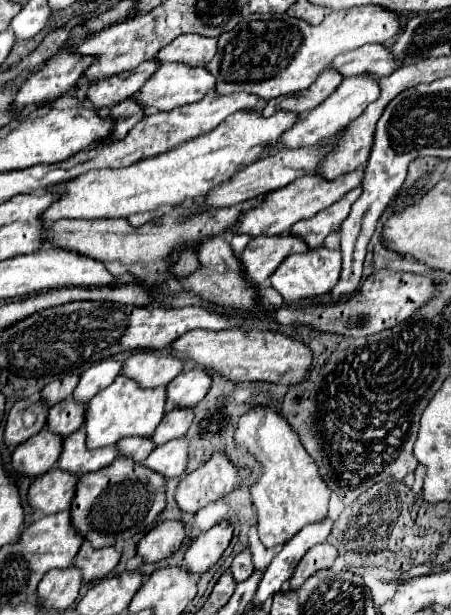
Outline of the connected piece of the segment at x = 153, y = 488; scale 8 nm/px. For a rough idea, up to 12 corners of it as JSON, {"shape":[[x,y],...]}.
{"shape":[[131,458],[81,476],[71,518],[93,546],[151,528],[165,478]]}

